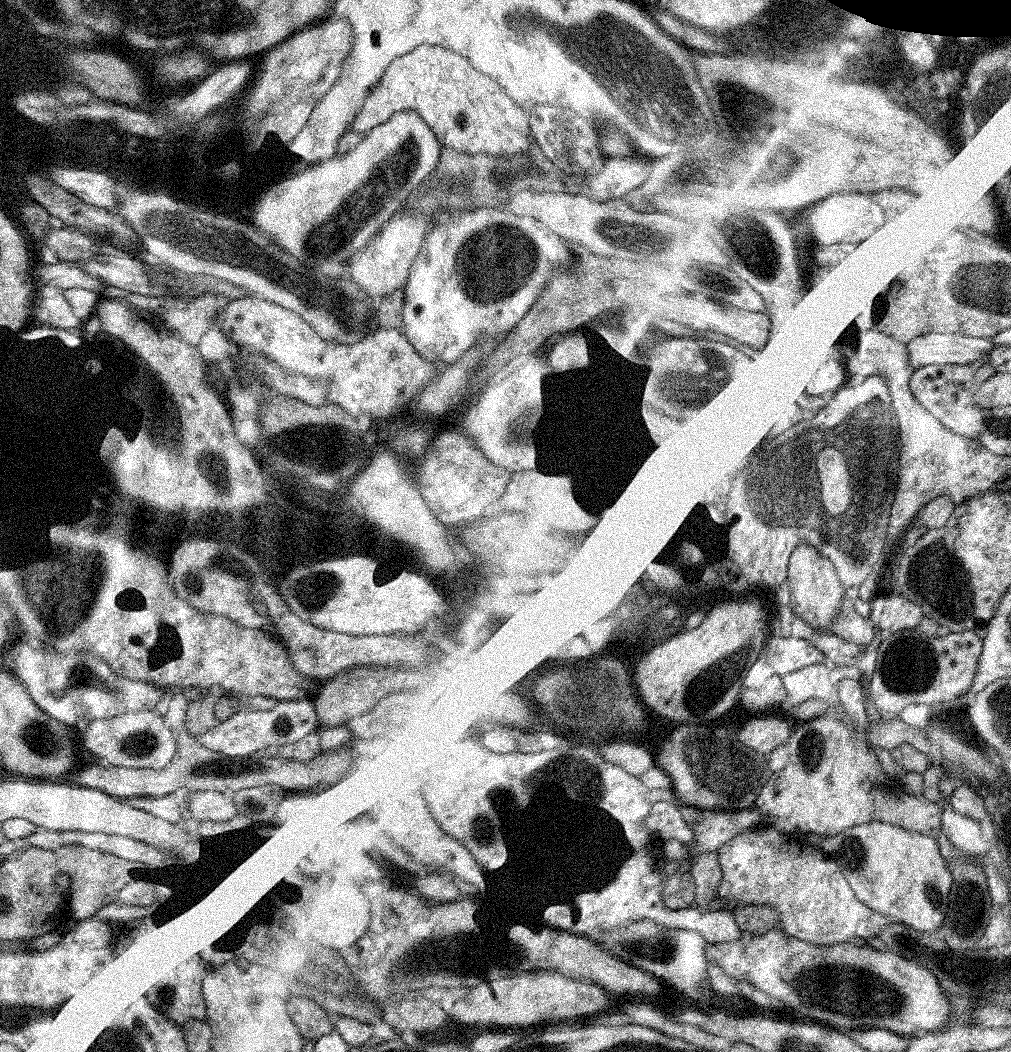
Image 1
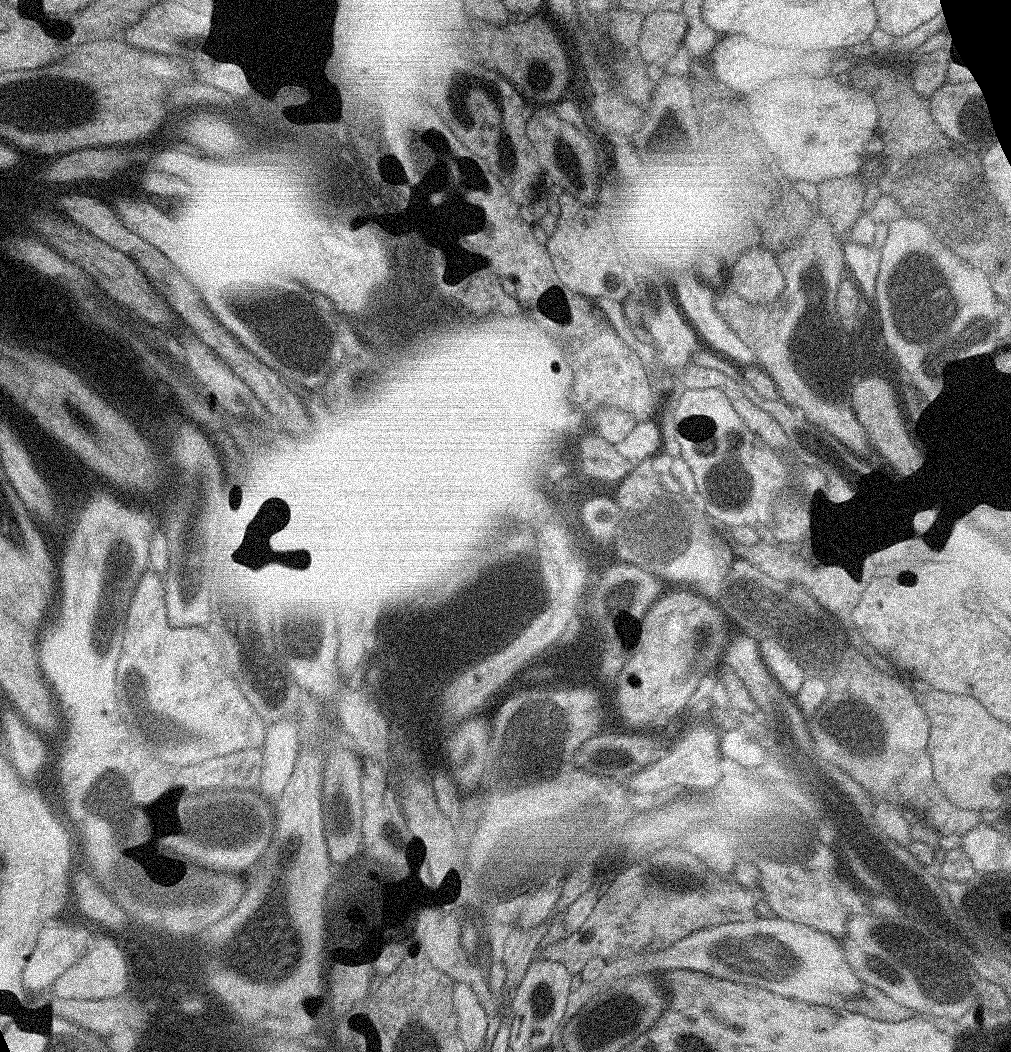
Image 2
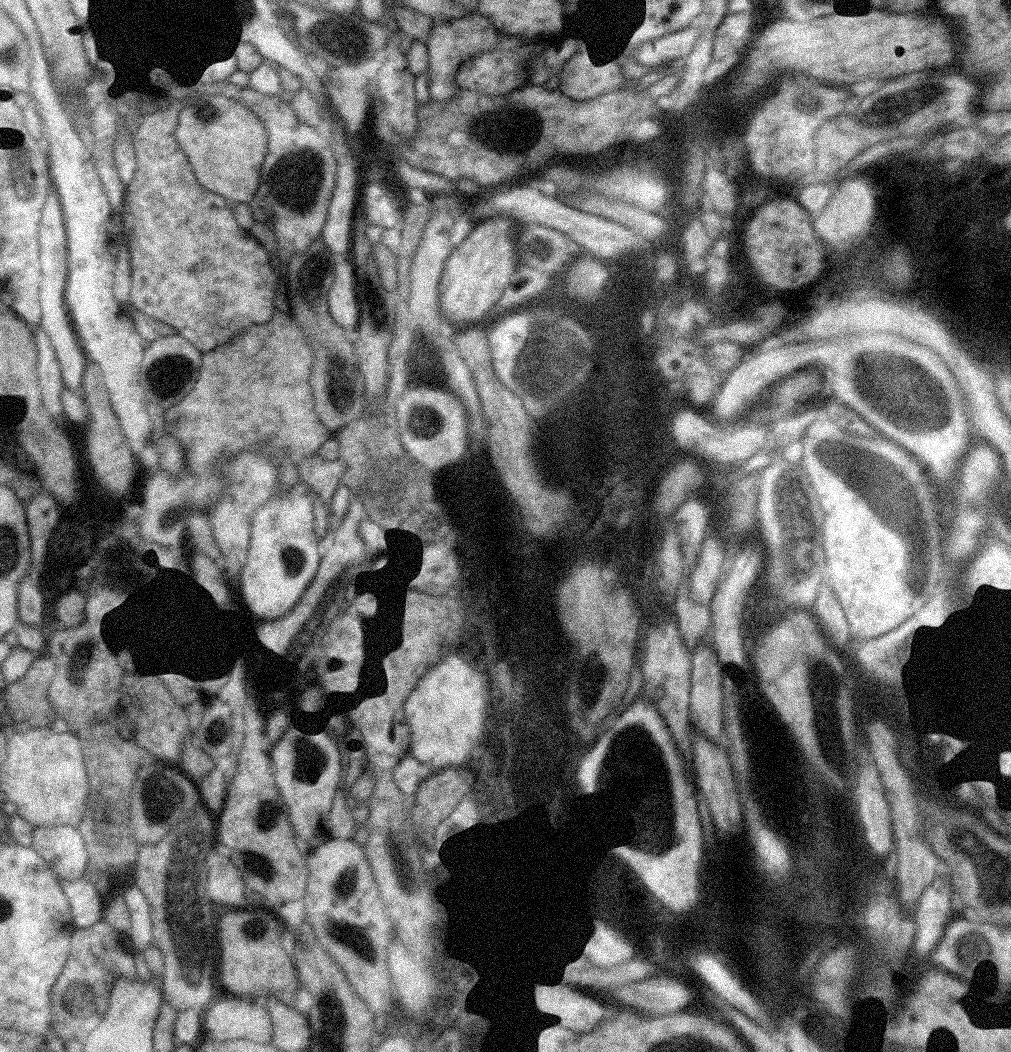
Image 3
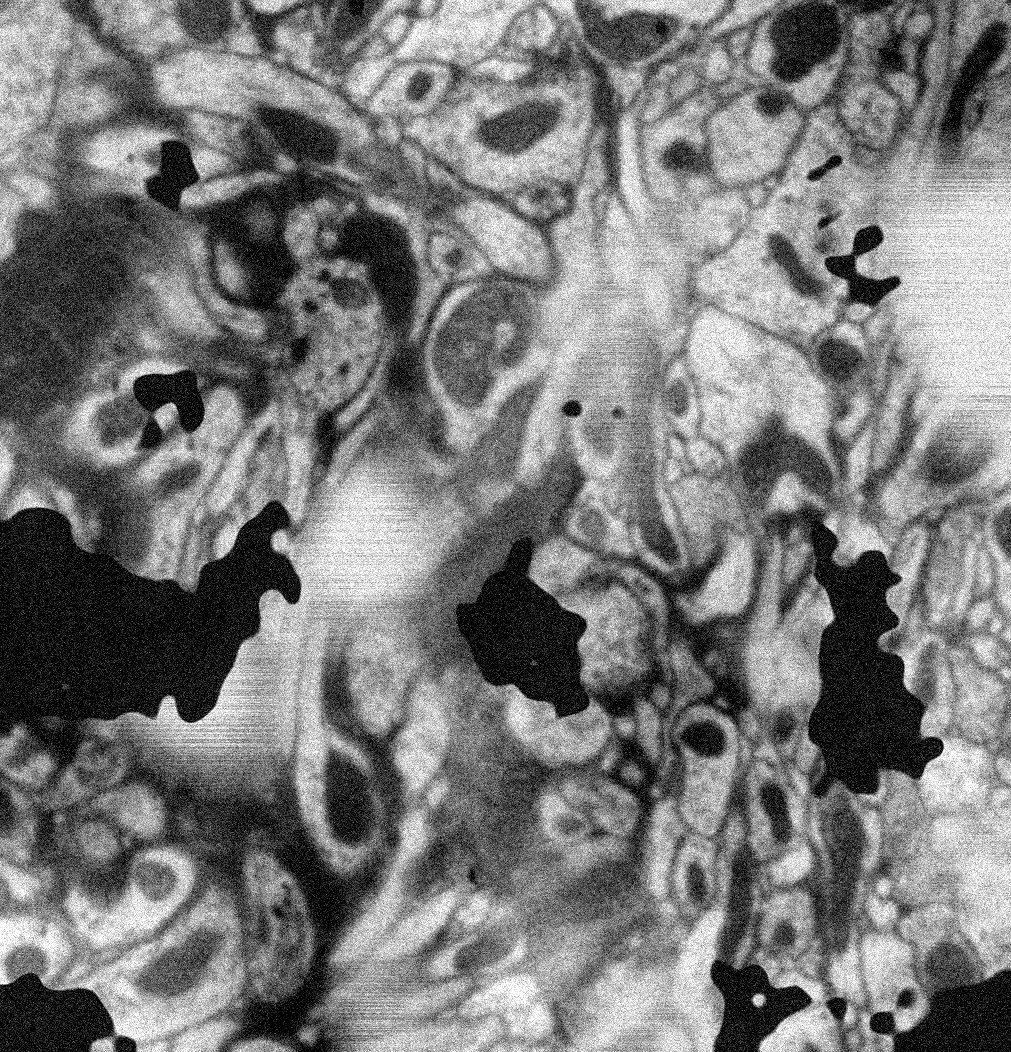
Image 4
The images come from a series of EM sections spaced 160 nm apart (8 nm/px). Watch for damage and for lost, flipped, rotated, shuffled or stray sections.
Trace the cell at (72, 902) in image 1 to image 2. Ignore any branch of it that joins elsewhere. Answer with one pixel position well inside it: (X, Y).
(659, 36)

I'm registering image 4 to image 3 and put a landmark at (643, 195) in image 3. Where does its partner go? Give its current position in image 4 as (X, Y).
(385, 207)

